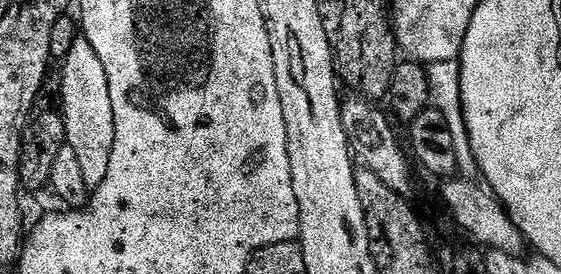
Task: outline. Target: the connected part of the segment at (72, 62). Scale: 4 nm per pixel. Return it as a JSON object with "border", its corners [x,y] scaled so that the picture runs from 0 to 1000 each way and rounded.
{"border":[[[148,135],[134,142],[107,245],[105,401],[116,423],[116,518],[134,544],[141,606],[148,617],[148,661],[159,686],[169,690],[184,646],[191,646],[191,602],[198,602],[198,529],[205,515],[205,434],[198,412],[191,281],[173,197]]]}

